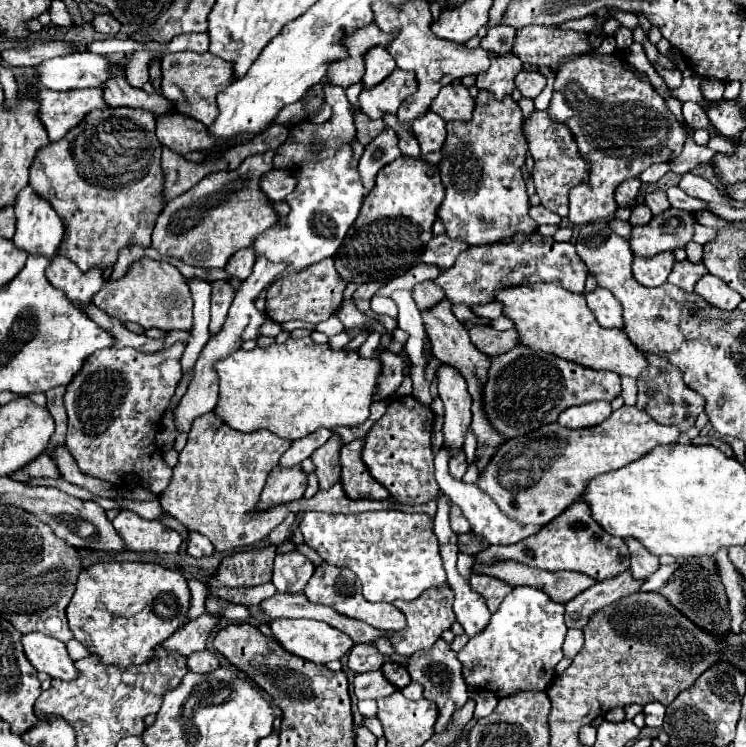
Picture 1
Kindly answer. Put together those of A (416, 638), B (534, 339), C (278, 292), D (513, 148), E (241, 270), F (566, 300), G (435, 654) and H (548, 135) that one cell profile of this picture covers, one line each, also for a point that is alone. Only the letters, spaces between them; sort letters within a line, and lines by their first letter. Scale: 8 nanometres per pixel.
A
B F
C
D
E
G
H

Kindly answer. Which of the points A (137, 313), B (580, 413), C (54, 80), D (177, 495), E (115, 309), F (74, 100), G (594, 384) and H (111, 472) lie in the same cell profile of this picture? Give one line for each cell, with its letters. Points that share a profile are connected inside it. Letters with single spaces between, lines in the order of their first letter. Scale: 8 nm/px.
A E
B
C
D
F
G
H

